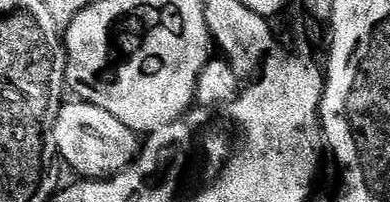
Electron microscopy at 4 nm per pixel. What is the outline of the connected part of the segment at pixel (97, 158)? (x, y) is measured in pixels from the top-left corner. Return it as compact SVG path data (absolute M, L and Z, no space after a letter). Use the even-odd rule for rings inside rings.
M73 99L52 118L53 145L57 153L74 169L81 179L105 179L120 172L129 164L139 141L133 130L107 111L90 105L88 101ZM137 140L137 141L136 141ZM134 148L134 149L133 149Z

